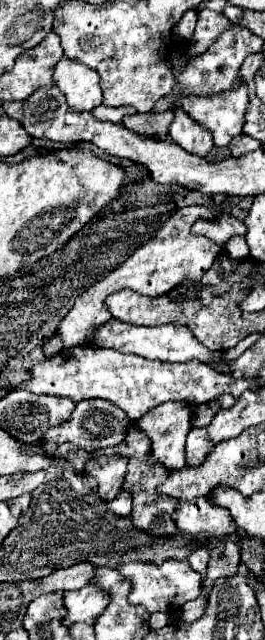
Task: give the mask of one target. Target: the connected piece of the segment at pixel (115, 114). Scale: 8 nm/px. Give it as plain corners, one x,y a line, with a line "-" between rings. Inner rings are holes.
97,106
97,110
93,110
93,116
97,118
97,120
103,120
103,122
121,122
125,116
129,116
129,114
137,114
137,110
135,108
125,108
125,106
121,106
121,108
109,108
109,106

